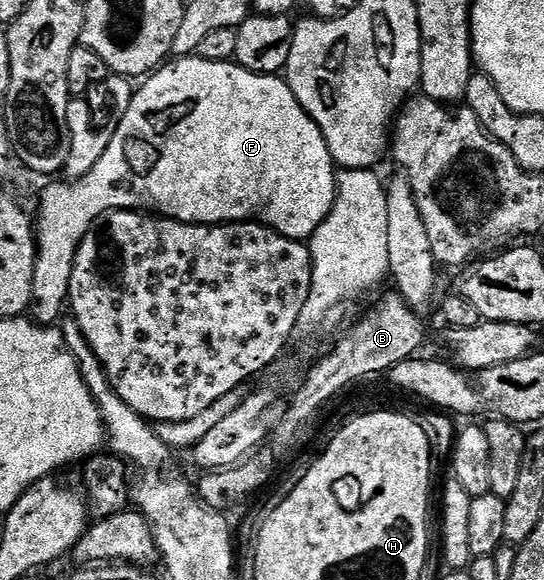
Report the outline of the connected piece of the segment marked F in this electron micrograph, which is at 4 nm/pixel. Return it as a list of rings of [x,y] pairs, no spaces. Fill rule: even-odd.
[[[178,57],[173,61],[167,62],[165,65],[158,68],[145,80],[146,83],[141,88],[140,86],[135,90],[132,101],[128,105],[128,113],[124,113],[124,117],[120,121],[120,125],[116,129],[116,133],[112,137],[112,141],[108,145],[108,149],[104,149],[104,157],[100,157],[100,161],[96,161],[92,165],[92,169],[82,179],[72,179],[69,181],[61,181],[62,183],[54,183],[58,181],[50,181],[46,188],[42,191],[42,204],[38,207],[38,219],[36,215],[36,258],[34,260],[34,302],[32,304],[32,318],[35,323],[41,323],[43,325],[54,325],[63,318],[62,310],[65,312],[68,307],[68,300],[70,297],[70,282],[72,281],[72,269],[74,268],[74,262],[76,261],[76,253],[78,247],[84,241],[84,237],[88,233],[90,226],[94,224],[98,218],[104,213],[109,211],[136,211],[139,210],[143,213],[157,213],[167,219],[178,219],[181,223],[245,223],[247,221],[257,220],[259,217],[261,222],[265,223],[267,227],[271,227],[274,231],[279,231],[285,239],[293,239],[295,241],[309,240],[310,236],[316,233],[316,229],[324,221],[324,217],[328,217],[328,213],[332,209],[334,204],[334,197],[338,189],[338,180],[336,178],[336,164],[334,158],[330,155],[328,145],[324,141],[324,133],[320,133],[320,129],[316,125],[316,121],[310,114],[304,110],[300,105],[300,101],[296,101],[296,97],[292,93],[292,89],[287,85],[285,78],[278,75],[257,75],[252,73],[248,69],[239,67],[237,62],[231,61],[229,63],[217,63],[216,61],[204,61],[197,57]]]

